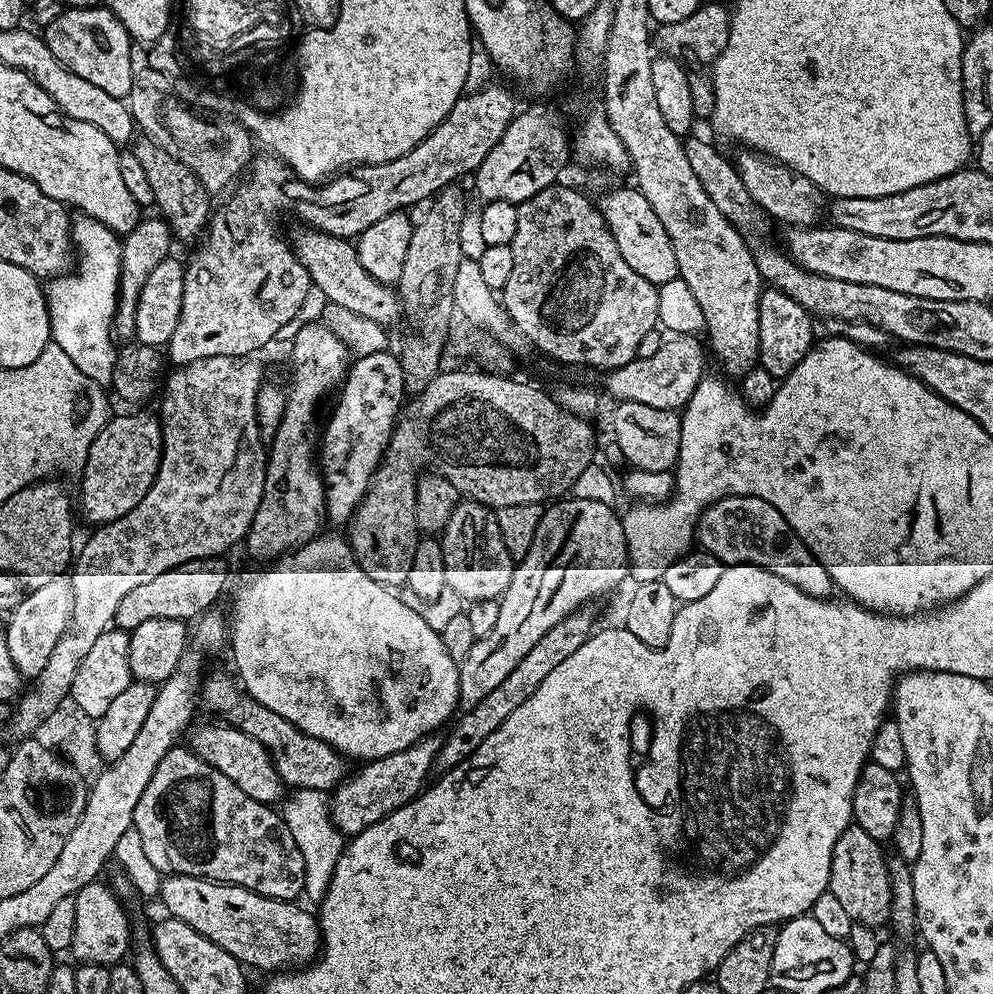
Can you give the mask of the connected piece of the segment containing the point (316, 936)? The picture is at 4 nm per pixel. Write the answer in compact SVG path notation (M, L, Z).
M164 876L158 900L164 903L168 911L165 913L171 919L186 922L198 934L210 938L210 942L222 946L226 954L234 954L241 965L261 968L264 974L307 966L322 947L317 917L291 900L266 898L242 886L199 880L197 876Z

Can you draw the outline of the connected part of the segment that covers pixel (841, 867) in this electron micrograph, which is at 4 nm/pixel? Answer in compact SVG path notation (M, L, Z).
M849 826L842 832L842 838L834 844L834 854L830 860L828 891L838 898L838 902L850 914L853 925L865 924L868 928L880 928L892 919L892 890L888 873L889 857L884 856L881 841L870 838L866 830Z

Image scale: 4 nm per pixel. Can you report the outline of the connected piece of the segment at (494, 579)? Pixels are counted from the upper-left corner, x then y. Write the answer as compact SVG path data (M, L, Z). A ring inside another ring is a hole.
M471 498L461 499L450 514L444 531L439 537L442 546L442 562L445 563L446 587L465 603L476 603L501 598L510 579L515 563L506 542L502 542L502 530L498 530L495 511Z

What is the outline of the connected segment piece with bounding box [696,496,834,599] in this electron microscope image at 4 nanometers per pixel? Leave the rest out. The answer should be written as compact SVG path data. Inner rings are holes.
M727 496L704 509L697 520L697 541L701 549L712 553L725 567L755 565L769 570L775 577L797 586L811 597L829 599L834 585L825 567L814 558L786 518L772 503L757 496Z

